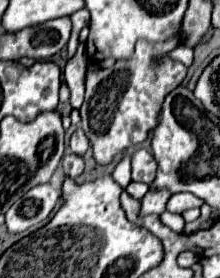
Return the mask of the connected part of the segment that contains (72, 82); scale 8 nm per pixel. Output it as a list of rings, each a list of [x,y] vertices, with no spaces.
[[[84,44],[78,46],[76,56],[66,64],[64,70],[64,80],[70,88],[70,104],[73,109],[80,109],[84,100],[84,70],[86,70],[86,48]]]

